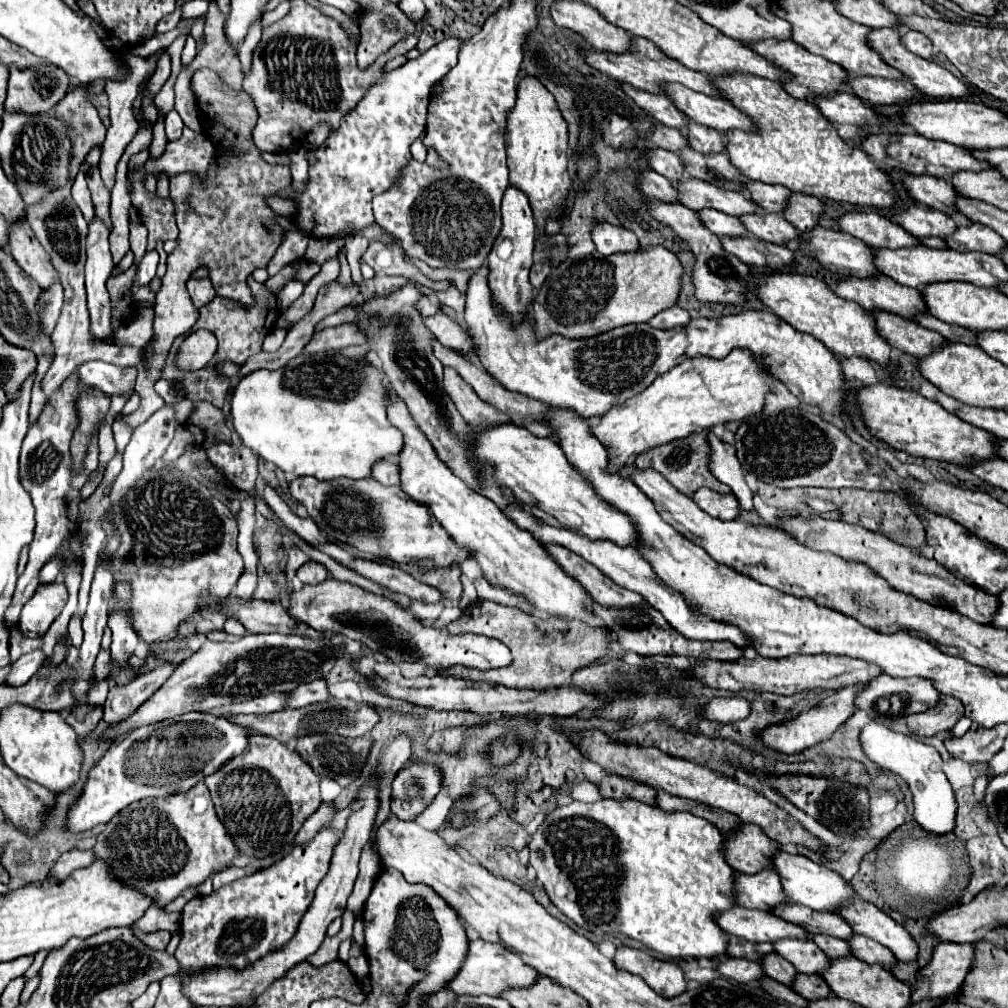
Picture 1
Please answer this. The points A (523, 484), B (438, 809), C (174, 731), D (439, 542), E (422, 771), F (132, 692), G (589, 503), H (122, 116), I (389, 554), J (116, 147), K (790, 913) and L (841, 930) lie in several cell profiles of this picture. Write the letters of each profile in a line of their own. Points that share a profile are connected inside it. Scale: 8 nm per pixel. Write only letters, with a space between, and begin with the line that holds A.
A G
B
C
D I
E
F
H J
K L

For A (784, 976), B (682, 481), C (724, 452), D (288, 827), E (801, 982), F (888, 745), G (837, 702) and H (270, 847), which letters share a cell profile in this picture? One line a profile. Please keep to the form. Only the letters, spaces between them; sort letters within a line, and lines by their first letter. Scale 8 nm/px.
A
B
C
D H
E
F
G

